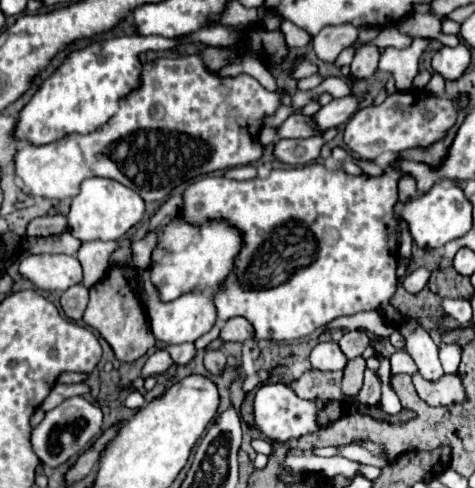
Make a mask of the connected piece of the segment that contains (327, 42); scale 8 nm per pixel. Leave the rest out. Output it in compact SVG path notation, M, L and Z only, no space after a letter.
M340 24L340 26L328 26L322 28L320 34L314 38L312 46L320 60L334 62L336 56L352 46L358 40L358 30L352 24Z

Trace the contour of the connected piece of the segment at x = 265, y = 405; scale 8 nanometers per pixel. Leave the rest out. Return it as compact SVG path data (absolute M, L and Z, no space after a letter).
M262 384L254 398L254 420L256 428L262 432L266 440L274 442L286 442L286 440L298 440L304 434L316 432L316 412L320 410L318 400L300 400L288 386L284 384Z

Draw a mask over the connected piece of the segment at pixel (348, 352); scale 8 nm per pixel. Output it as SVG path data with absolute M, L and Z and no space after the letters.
M364 330L346 332L346 334L340 338L340 342L338 342L340 350L344 352L344 356L346 356L348 360L362 356L362 352L366 350L368 344L370 344L370 338L368 338L368 334L366 334Z

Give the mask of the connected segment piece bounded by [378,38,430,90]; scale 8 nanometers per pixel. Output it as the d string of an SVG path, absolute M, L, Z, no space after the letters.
M414 38L408 48L384 48L378 68L394 76L398 90L410 90L412 80L418 74L420 54L426 50L428 44L430 38Z

